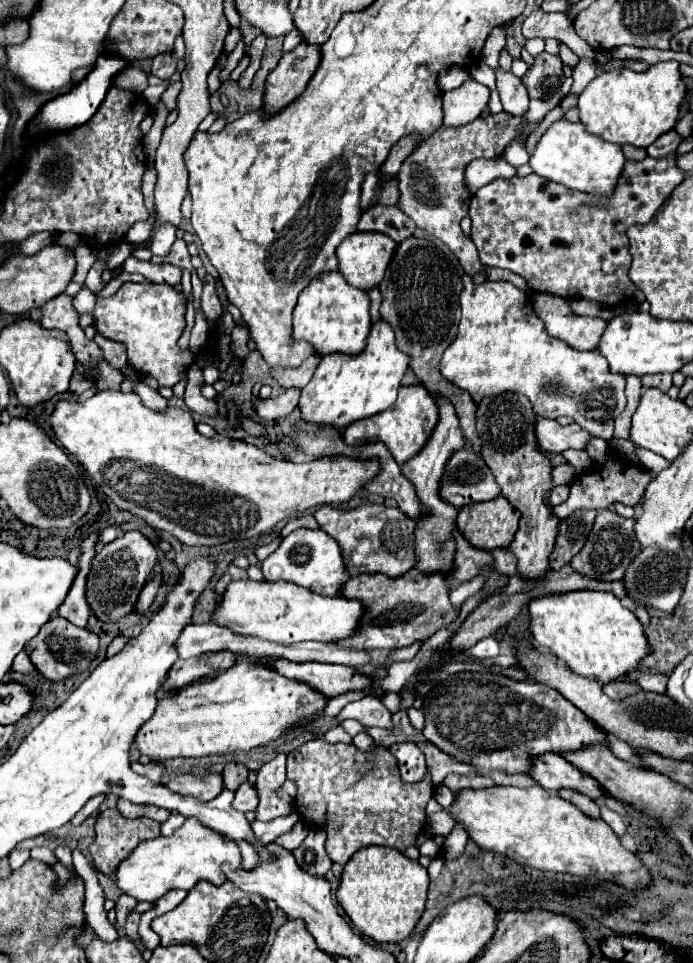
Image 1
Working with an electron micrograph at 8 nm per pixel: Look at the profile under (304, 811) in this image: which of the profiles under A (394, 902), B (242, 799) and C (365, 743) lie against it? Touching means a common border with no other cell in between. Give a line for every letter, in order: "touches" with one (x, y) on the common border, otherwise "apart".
A: touches (371, 846)
B: apart
C: touches (362, 750)

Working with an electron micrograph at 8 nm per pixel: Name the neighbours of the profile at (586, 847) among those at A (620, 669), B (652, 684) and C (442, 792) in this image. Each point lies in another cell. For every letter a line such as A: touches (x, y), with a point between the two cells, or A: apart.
A: apart
B: apart
C: touches (451, 802)

